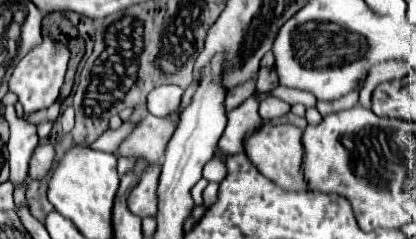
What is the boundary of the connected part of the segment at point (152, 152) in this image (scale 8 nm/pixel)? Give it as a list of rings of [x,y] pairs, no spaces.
[[[148,114],[118,146],[118,156],[126,156],[130,160],[146,158],[148,162],[162,162],[166,144],[176,130],[176,118],[178,116],[156,118]]]

